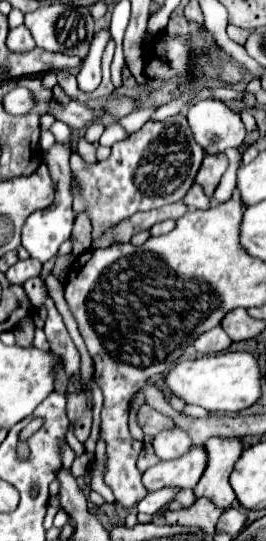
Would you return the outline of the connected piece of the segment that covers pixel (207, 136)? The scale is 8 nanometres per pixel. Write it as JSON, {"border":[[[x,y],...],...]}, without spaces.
{"border":[[[200,100],[188,110],[188,124],[206,154],[236,148],[246,136],[240,116],[220,100]]]}

